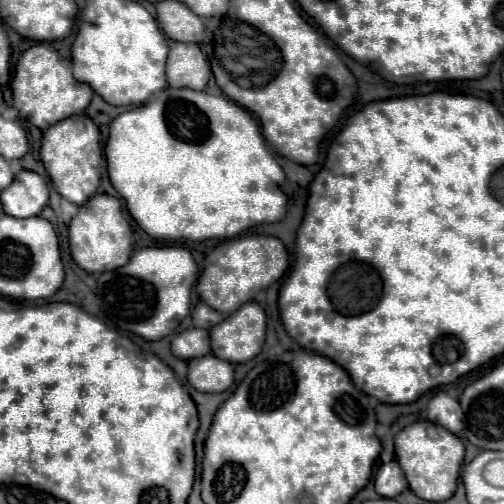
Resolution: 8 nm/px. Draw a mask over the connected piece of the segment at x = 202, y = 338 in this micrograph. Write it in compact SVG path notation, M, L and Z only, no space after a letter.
M188 328L188 330L180 332L172 340L172 354L182 358L182 360L190 360L190 358L210 354L208 330L204 330L204 328Z

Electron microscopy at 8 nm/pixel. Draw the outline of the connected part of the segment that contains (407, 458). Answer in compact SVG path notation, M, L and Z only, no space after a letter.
M418 420L406 426L402 432L398 432L394 444L396 444L398 464L406 474L410 490L418 498L430 502L444 502L454 496L460 468L464 462L464 444L456 434L448 432L440 424L432 424L430 420Z

